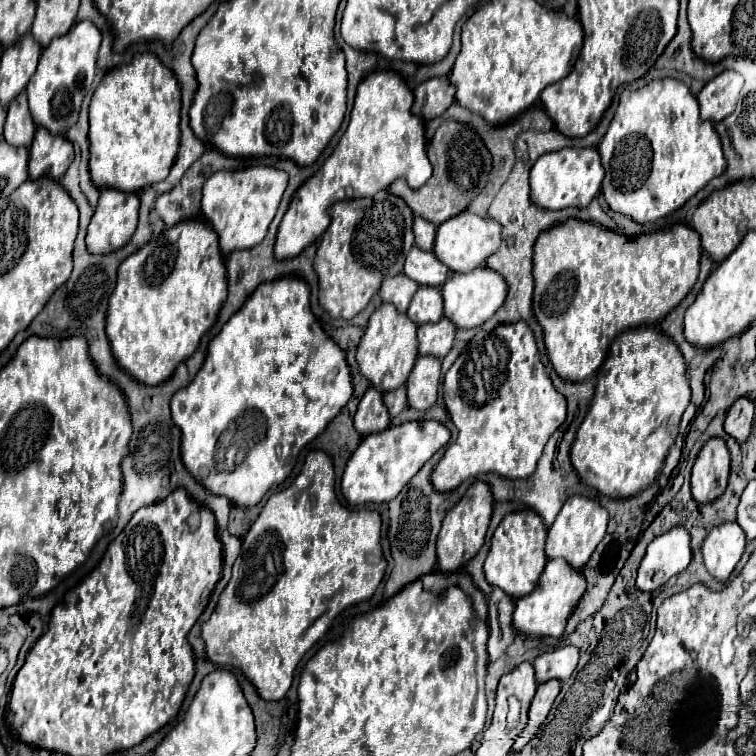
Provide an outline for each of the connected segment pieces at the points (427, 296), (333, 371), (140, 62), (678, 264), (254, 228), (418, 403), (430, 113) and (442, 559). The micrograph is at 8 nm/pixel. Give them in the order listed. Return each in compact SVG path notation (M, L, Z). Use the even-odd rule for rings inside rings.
M419 286L411 306L407 310L407 316L417 324L425 324L425 322L437 322L443 316L443 296L441 296L441 288L435 286Z
M283 276L279 280L271 280L271 282L263 282L255 288L255 292L245 300L243 308L239 312L235 312L235 316L229 318L229 322L221 328L221 332L209 342L207 348L207 356L205 362L201 366L201 370L197 372L197 376L191 380L189 386L177 390L171 398L171 414L175 424L181 428L181 458L185 468L195 476L195 480L199 480L209 492L215 492L219 496L227 496L233 504L247 508L247 506L255 506L263 500L263 496L273 488L279 486L293 470L295 462L297 462L297 454L299 450L309 444L313 438L317 438L327 424L341 412L341 408L347 404L347 400L353 394L353 382L351 382L351 366L345 360L345 352L335 344L333 338L329 338L319 322L315 320L311 306L309 306L309 284L305 284L305 280L301 278L293 278L293 276Z
M135 54L125 66L117 66L107 72L97 86L89 104L89 170L99 188L119 188L123 192L139 192L141 188L167 178L177 150L179 150L179 112L181 112L181 88L175 74L151 54Z
M569 218L563 224L557 224L553 228L549 228L547 232L541 232L537 242L535 242L535 252L533 252L533 276L537 276L535 282L535 292L533 292L533 312L543 328L543 336L545 336L545 346L547 346L547 354L549 360L555 368L555 372L559 372L559 376L563 376L563 380L571 380L571 382L583 382L585 378L589 378L593 372L597 372L597 368L603 364L611 342L627 328L637 328L637 326L649 326L649 324L657 324L661 322L685 296L687 292L693 288L697 274L699 274L699 258L701 258L701 238L697 234L697 230L693 230L689 224L679 222L672 227L667 227L648 234L639 234L639 236L627 236L619 230L607 230L595 222L583 222L583 220L575 220Z
M253 166L245 170L221 170L203 184L201 210L219 234L223 256L233 250L249 250L261 244L287 188L287 172L273 166Z
M419 356L407 380L409 406L415 410L431 408L439 394L439 380L441 380L441 360L435 356Z
M435 76L421 82L415 88L413 112L421 114L425 120L441 116L455 102L457 88L449 82L447 76Z
M475 482L465 496L447 512L439 538L437 538L437 566L443 572L455 572L463 568L483 546L489 520L493 512L493 494L487 482Z

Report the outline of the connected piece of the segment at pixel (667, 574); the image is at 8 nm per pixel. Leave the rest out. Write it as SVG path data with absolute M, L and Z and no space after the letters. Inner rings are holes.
M675 524L675 528L657 536L647 546L637 574L637 588L643 592L661 588L671 576L681 574L691 558L691 536L683 524Z

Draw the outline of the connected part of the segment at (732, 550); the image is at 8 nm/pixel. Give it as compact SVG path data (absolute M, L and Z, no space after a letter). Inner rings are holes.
M737 522L715 526L703 540L703 560L709 574L725 582L741 560L745 546L747 538Z

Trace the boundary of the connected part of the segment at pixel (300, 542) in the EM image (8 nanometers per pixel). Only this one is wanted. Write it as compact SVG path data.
M323 450L311 452L307 456L307 460L305 460L305 466L303 466L301 474L295 478L295 482L289 488L271 494L271 498L263 506L261 514L257 516L257 520L253 522L253 526L249 528L249 532L243 536L243 548L241 548L239 560L235 560L235 564L233 564L233 578L227 584L227 588L223 590L223 594L219 598L219 604L213 610L211 618L201 626L201 638L205 640L207 658L211 662L219 664L219 666L233 666L233 668L243 670L245 676L257 686L257 690L259 690L259 694L261 694L263 700L281 700L287 694L287 690L291 688L293 672L295 672L299 660L303 658L303 654L327 632L327 628L331 626L333 618L341 610L345 610L351 604L369 600L375 594L379 582L383 580L385 568L387 568L387 560L385 560L383 550L381 550L381 516L379 516L379 512L373 512L373 510L347 510L345 506L341 506L339 500L337 500L337 496L335 496L335 468L333 468L333 458L327 452L323 452Z

